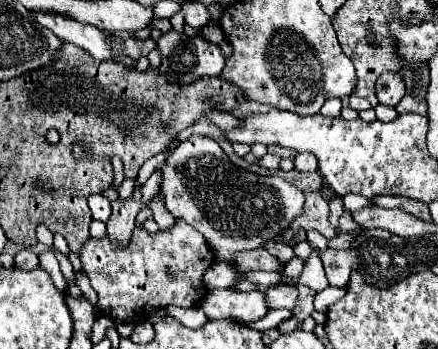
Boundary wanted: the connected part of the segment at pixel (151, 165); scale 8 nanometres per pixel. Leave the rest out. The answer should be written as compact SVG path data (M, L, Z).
M167 148L161 151L160 153L158 153L156 156L149 159L148 161L146 161L142 165L137 175L138 178L136 178L136 184L138 185L145 184L145 182L149 179L149 177L157 168L157 165L160 165L166 159L166 152L167 152Z

